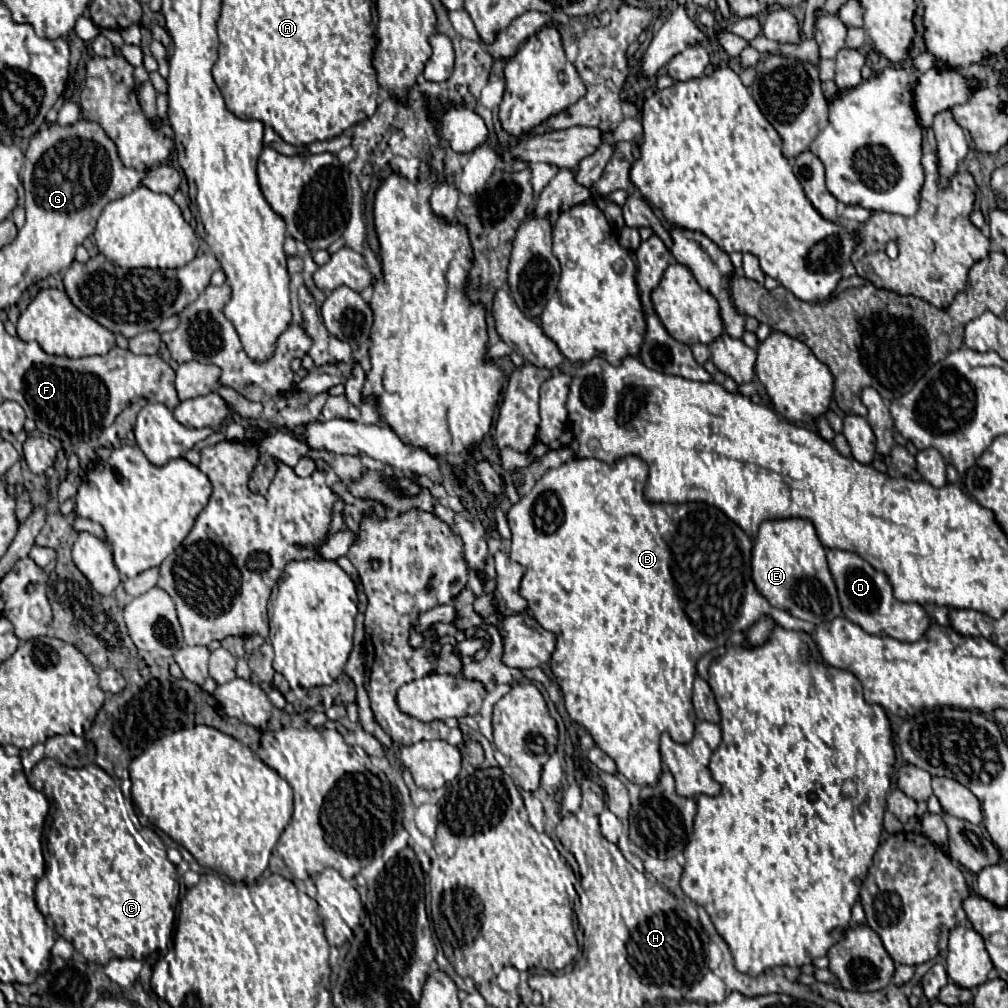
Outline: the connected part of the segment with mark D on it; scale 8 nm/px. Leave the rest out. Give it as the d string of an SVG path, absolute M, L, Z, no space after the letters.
M826 548L826 556L834 582L838 586L838 596L840 596L844 616L848 620L854 620L854 624L862 626L862 630L874 636L890 636L900 642L916 642L926 634L930 626L930 616L926 614L926 610L920 604L906 604L896 600L892 592L892 584L884 572L872 568L856 552Z

